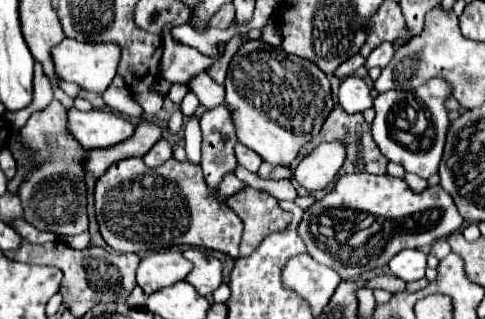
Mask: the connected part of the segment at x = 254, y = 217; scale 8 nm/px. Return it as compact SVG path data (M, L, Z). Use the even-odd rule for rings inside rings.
M242 188L238 194L230 196L226 202L244 222L246 240L240 242L240 258L252 254L252 250L270 232L284 230L292 220L292 214L282 210L278 200L254 188Z

